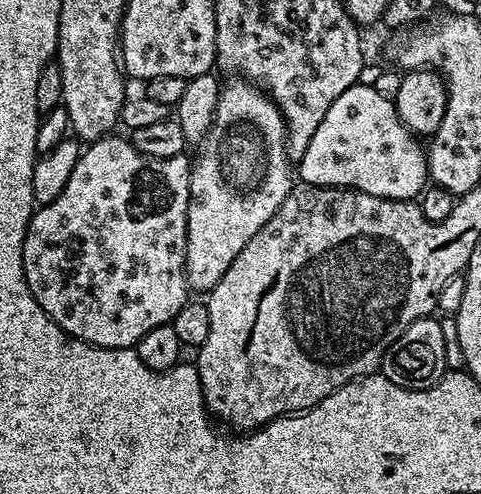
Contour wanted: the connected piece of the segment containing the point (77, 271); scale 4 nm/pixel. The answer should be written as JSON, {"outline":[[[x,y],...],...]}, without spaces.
{"outline":[[[118,134],[104,135],[102,139],[88,142],[79,152],[79,160],[73,166],[73,173],[56,200],[40,206],[27,222],[27,232],[23,242],[23,268],[25,281],[33,293],[35,300],[45,309],[45,313],[65,333],[74,339],[92,343],[94,347],[130,347],[149,333],[149,329],[157,329],[157,325],[171,323],[181,313],[181,309],[189,302],[189,284],[187,281],[187,210],[191,196],[192,160],[186,154],[173,157],[153,157],[137,150],[130,138],[118,139]]]}

